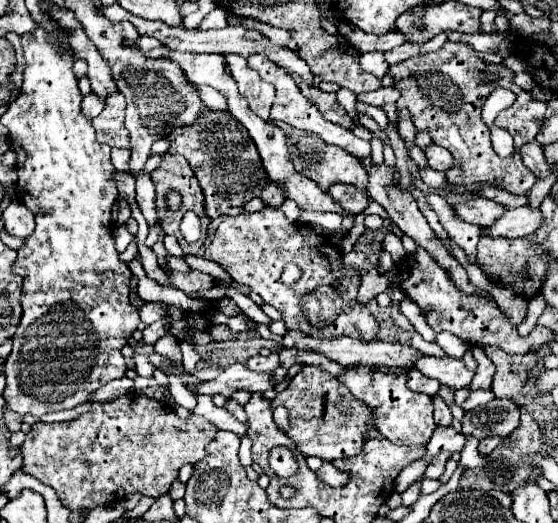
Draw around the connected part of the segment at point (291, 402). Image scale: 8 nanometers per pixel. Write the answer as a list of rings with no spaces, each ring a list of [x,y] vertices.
[[[303,366],[291,378],[289,386],[277,394],[273,408],[279,404],[289,408],[291,430],[287,436],[305,456],[323,460],[355,456],[363,452],[363,440],[367,440],[367,432],[375,428],[375,414],[371,408],[367,408],[367,404],[363,406],[361,400],[355,400],[343,382],[319,366]]]

